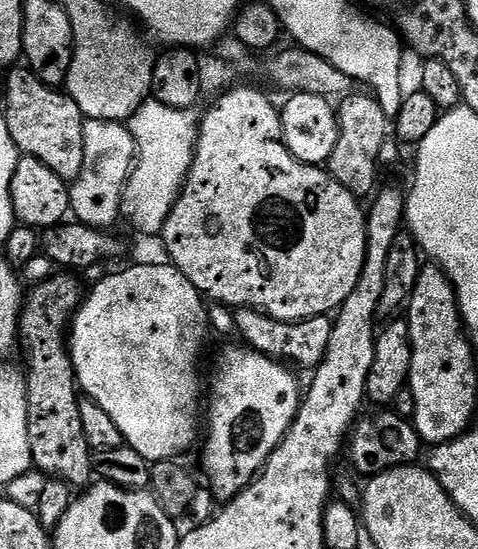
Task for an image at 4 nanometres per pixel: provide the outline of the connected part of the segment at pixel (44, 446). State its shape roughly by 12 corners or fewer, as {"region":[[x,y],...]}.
{"region":[[77,276],[29,290],[18,321],[37,472],[86,487],[92,450],[68,356]]}

